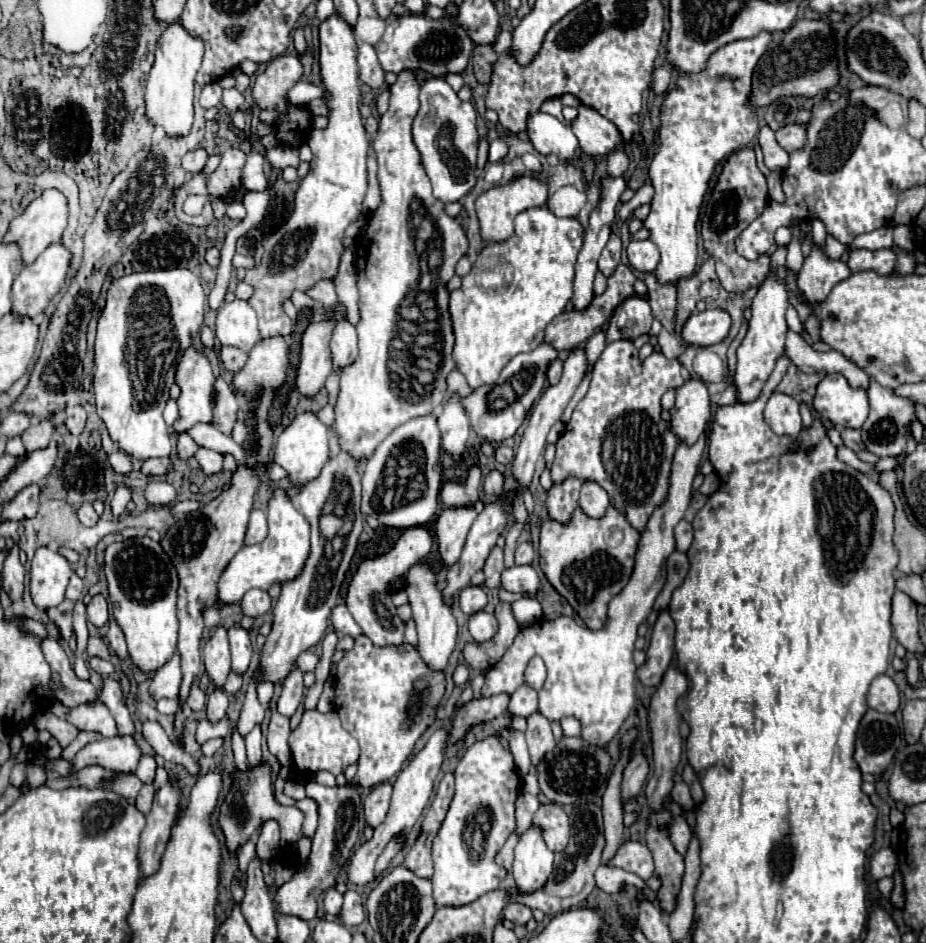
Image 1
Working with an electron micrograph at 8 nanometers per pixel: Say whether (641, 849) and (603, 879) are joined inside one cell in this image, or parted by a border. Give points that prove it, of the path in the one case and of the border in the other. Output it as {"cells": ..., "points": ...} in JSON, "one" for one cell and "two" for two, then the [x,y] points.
{"cells":"two","points":[[607,864],[608,866],[622,868],[622,870],[625,870],[626,872],[632,873],[633,875],[637,875],[639,879]]}

